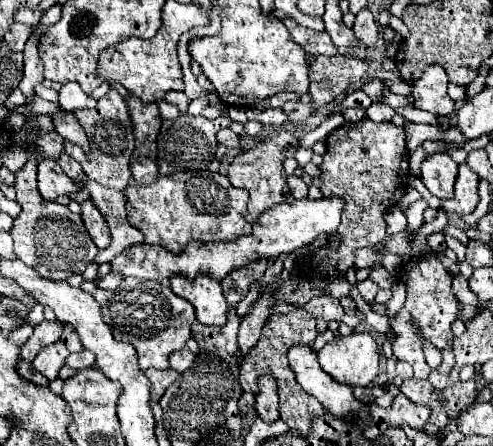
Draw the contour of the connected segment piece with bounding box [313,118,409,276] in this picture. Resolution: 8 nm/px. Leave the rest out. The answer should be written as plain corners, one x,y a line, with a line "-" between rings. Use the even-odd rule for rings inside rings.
369,118
359,122
345,122
327,138
327,152
323,154
321,174
313,178
313,186
321,190
325,198
343,198
345,208
341,212
341,224
337,228
339,248
337,264
341,276
353,266
353,252
363,246
385,242
387,224
385,212
395,206
409,184
409,150
405,146
405,130
381,122
375,124

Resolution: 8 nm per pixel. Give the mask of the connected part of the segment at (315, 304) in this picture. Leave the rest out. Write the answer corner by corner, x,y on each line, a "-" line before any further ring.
315,296
315,298
311,298
307,304
303,304
301,306
303,310
307,310
307,312
311,312
313,316
317,316
317,318
323,318
323,320
341,320
343,318
343,310
341,310
341,304
339,304
339,300
337,298
331,298
331,296

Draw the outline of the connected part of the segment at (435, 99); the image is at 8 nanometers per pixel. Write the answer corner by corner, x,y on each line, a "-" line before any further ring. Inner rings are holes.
429,66
425,74
411,86
415,106
431,114
449,118
455,110
455,102
447,94
447,74
441,66

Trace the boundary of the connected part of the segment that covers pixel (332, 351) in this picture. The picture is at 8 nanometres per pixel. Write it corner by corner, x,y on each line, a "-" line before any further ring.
369,332
337,336
319,350
321,368
347,386
369,386
379,372
379,346

